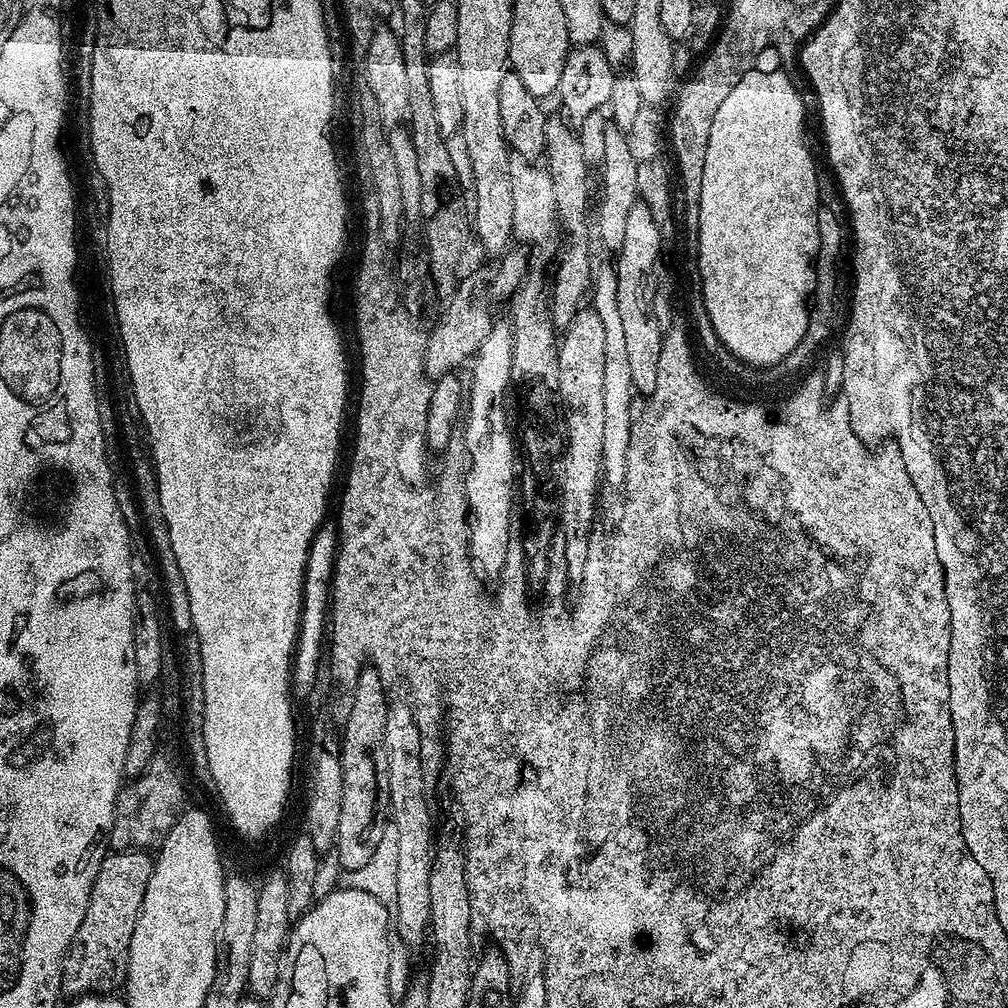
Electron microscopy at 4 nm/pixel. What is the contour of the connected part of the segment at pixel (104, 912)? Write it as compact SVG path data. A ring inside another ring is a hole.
M112 850L105 855L102 866L94 878L94 886L90 890L86 918L82 918L82 926L78 926L78 934L74 934L68 953L64 955L62 961L60 987L69 997L112 994L123 985L128 977L130 938L134 934L134 926L142 910L142 898L146 898L146 886L150 886L153 863L153 857L144 850Z

